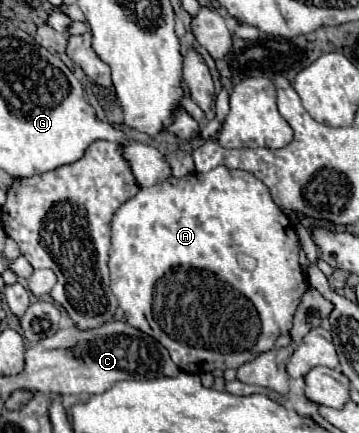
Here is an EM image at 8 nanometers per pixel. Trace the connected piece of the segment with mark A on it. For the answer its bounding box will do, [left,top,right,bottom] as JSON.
[110,165,306,373]

